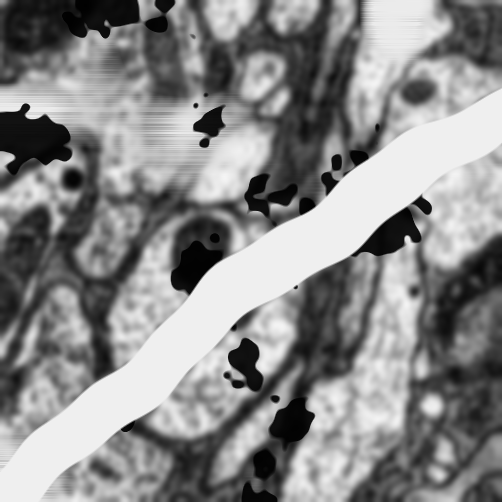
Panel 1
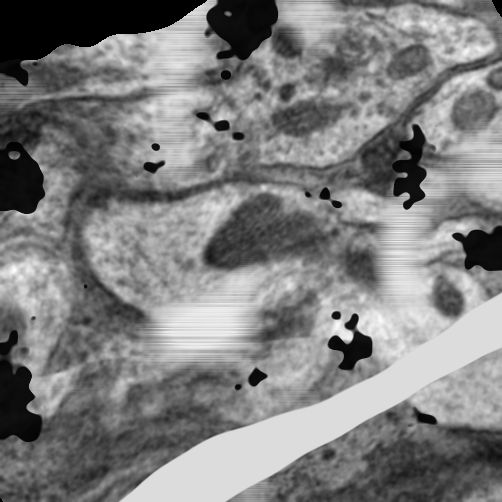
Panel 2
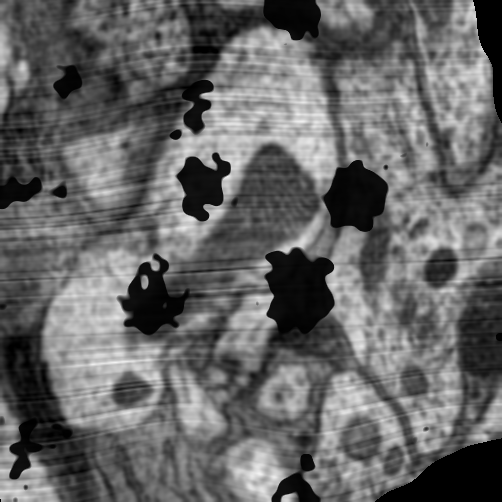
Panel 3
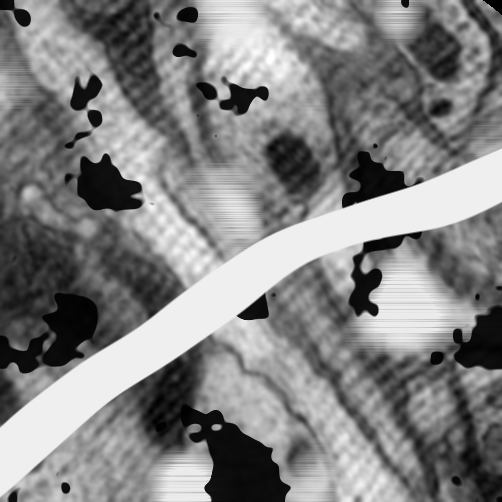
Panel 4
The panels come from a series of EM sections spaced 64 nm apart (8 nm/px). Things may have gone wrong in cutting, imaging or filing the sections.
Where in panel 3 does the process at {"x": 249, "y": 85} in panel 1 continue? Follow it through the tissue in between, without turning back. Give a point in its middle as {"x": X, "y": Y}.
{"x": 284, "y": 396}

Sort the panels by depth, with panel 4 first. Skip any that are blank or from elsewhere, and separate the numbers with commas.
4, 1, 2, 3

